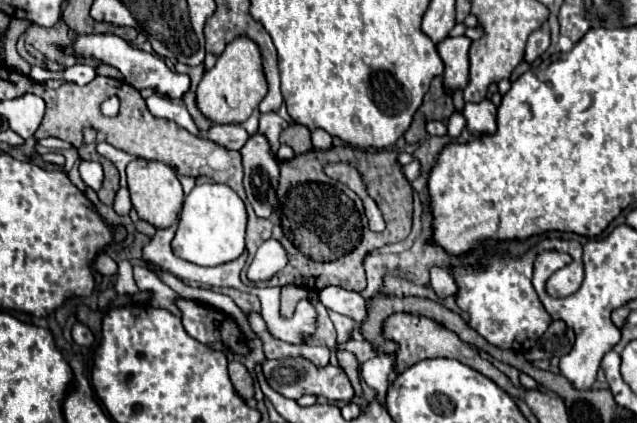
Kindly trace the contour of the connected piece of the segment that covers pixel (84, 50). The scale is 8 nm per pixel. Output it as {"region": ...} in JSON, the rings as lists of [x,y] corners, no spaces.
{"region":[[[110,33],[108,35],[74,35],[70,53],[76,53],[80,57],[94,57],[102,63],[108,63],[108,65],[116,67],[124,75],[124,81],[128,85],[132,85],[134,89],[138,89],[138,91],[150,87],[150,89],[154,89],[160,95],[166,95],[170,99],[182,99],[190,89],[190,77],[188,75],[170,71],[160,57],[156,57],[152,53],[146,53],[146,51],[140,51],[140,49],[128,45],[124,39],[120,39],[116,35],[110,35]]]}

